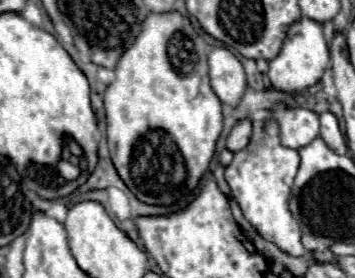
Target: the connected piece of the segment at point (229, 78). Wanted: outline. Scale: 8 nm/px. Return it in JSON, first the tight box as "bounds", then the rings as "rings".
{"bounds":[209,48,247,108],"rings":[[[213,48],[209,52],[209,78],[223,106],[235,108],[241,102],[247,88],[245,70],[227,48]]]}

